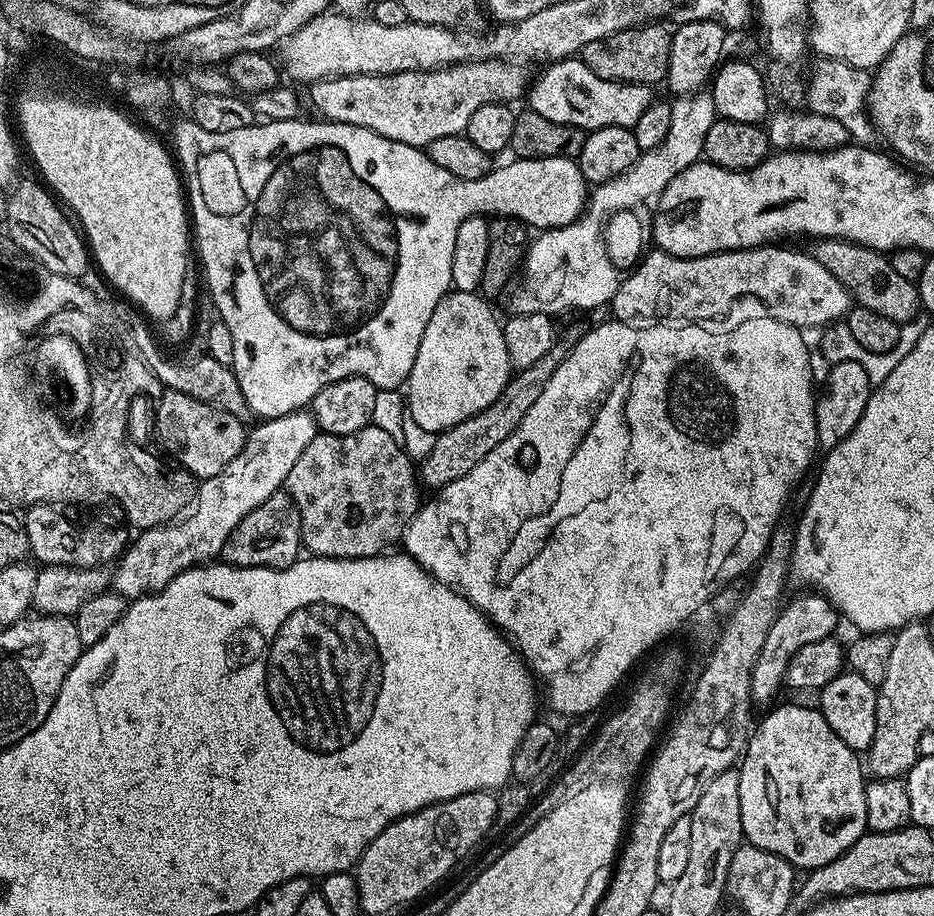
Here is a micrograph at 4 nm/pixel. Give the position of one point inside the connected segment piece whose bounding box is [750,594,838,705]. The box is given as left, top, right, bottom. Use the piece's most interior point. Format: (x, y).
(811, 618)

